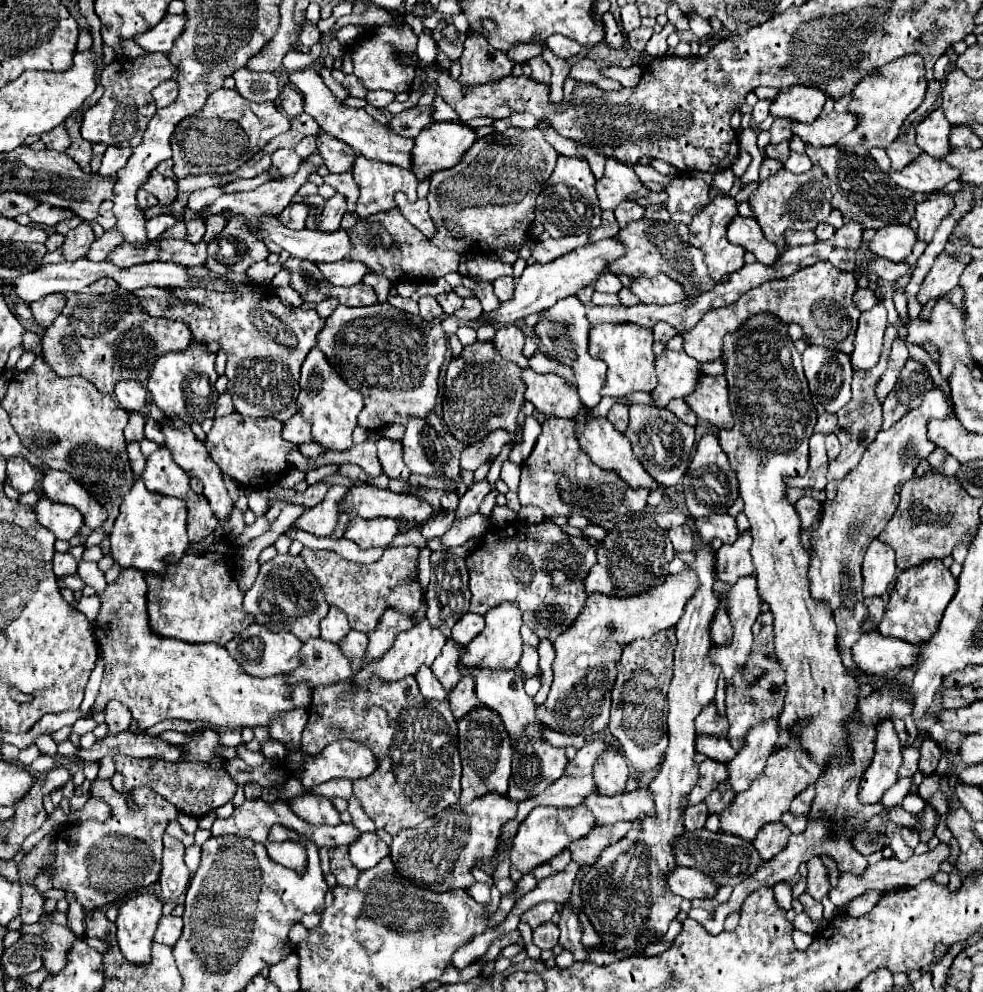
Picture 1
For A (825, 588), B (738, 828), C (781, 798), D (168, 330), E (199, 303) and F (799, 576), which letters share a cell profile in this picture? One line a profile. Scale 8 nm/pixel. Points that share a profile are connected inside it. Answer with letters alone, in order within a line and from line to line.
A
B C
D
E
F

